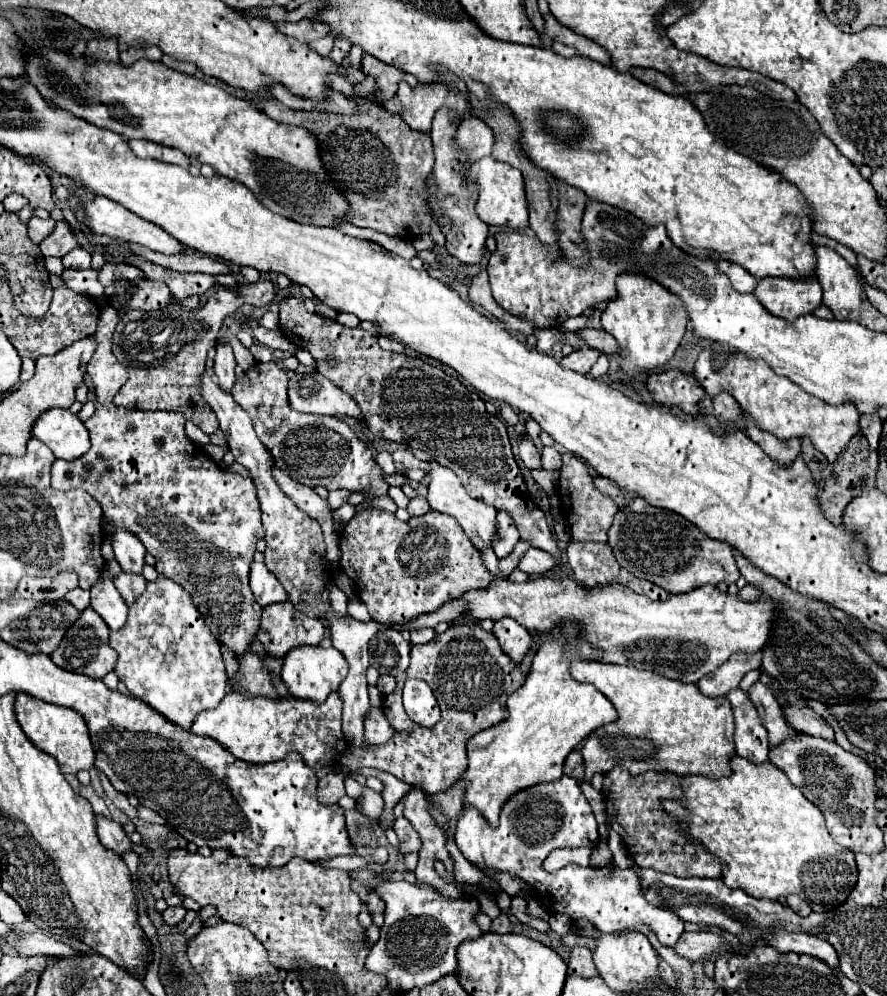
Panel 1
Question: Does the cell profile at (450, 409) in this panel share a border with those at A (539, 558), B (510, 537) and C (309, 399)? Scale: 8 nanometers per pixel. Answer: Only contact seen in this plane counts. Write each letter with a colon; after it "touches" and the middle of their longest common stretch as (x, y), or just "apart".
A: touches (547, 552)
B: touches (513, 520)
C: touches (344, 391)

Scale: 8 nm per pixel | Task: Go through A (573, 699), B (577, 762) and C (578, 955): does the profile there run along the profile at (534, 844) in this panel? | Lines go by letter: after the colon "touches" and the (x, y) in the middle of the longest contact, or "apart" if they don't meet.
A: touches (506, 802)
B: touches (571, 778)
C: apart

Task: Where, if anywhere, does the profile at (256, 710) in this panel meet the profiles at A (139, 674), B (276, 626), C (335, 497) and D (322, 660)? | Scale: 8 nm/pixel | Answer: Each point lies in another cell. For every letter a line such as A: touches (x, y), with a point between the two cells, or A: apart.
A: touches (206, 710)
B: apart
C: apart
D: touches (313, 700)

